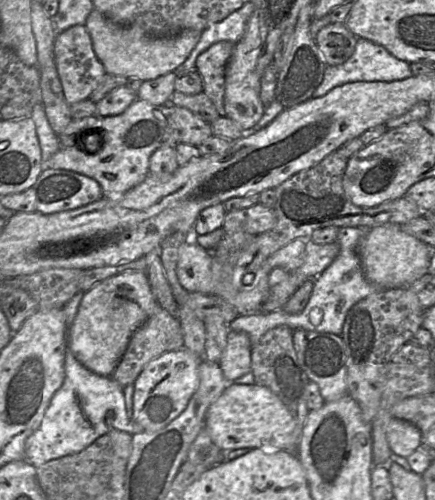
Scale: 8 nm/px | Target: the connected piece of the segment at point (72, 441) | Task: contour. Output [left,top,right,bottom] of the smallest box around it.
[24,350,143,468]

